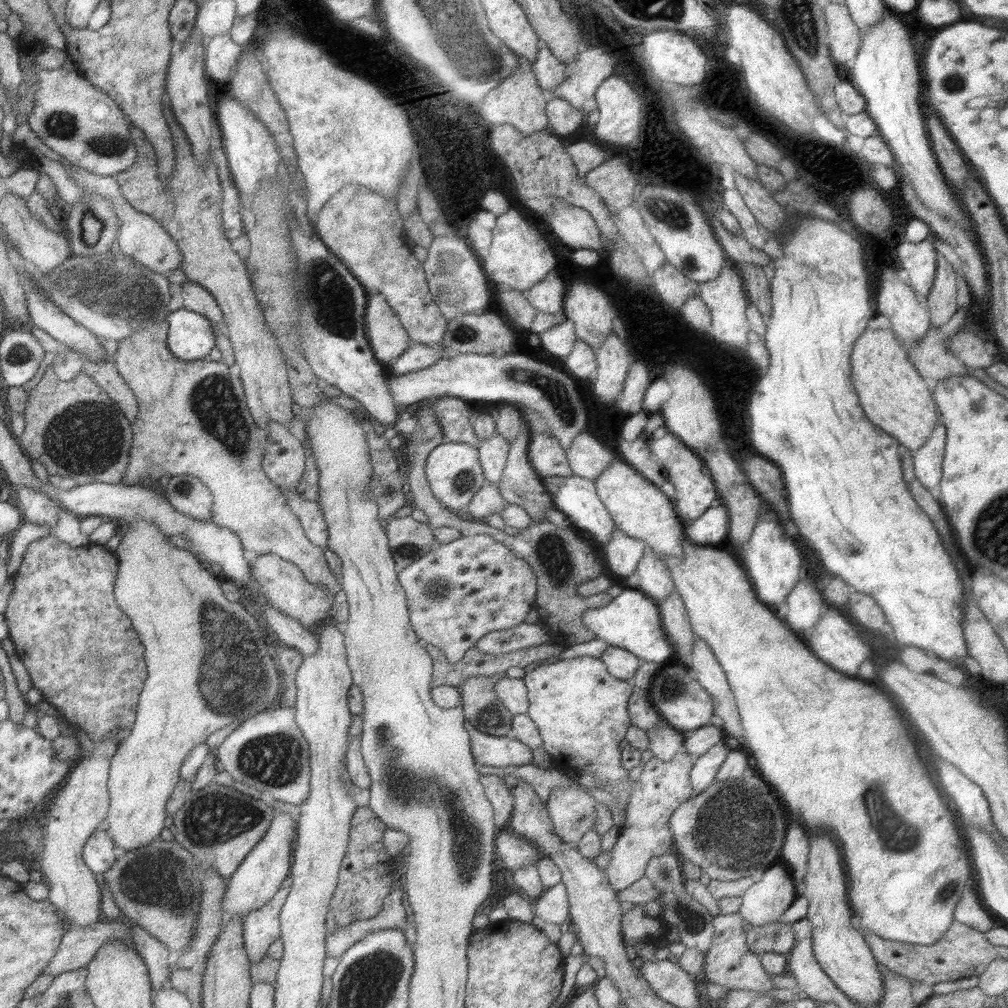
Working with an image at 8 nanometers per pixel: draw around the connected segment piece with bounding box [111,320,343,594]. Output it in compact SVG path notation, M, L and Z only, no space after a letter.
M155 320L143 330L137 330L131 336L117 342L117 352L111 356L117 374L127 384L137 402L137 420L131 424L133 428L133 444L129 450L131 458L123 480L127 482L127 486L135 486L139 484L139 480L147 478L159 480L165 474L197 476L211 490L213 522L233 530L249 556L277 554L279 558L295 564L303 572L305 580L309 580L311 584L327 588L331 594L341 592L343 586L329 570L325 550L307 540L301 522L289 510L279 488L263 472L265 434L257 428L245 404L239 368L235 364L229 368L223 362L175 360L175 356L167 348L167 330L169 330L167 320Z

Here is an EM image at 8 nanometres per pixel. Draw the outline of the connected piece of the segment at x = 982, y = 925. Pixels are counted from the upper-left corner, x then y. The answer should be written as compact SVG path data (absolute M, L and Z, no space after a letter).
M975 886L973 888L965 888L963 898L957 902L957 908L953 912L953 920L969 926L981 934L985 934L987 930L993 928L993 920L991 920L991 912L981 906L981 902L975 896Z

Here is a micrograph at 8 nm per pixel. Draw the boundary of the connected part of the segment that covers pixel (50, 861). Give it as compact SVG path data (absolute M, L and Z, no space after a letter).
M111 736L93 742L93 752L91 758L81 758L81 762L73 768L69 774L65 786L59 790L59 794L53 798L51 806L45 814L45 838L43 838L43 854L37 864L37 870L43 874L45 882L49 884L49 904L65 916L65 920L71 924L71 928L85 928L93 926L103 918L101 914L101 888L97 884L97 876L89 872L85 866L81 854L83 846L89 840L89 836L99 828L99 822L107 818L109 812L109 766L111 766L111 756L115 754L117 740Z

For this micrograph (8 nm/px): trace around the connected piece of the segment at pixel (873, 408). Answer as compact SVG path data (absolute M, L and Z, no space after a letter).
M867 328L853 344L851 352L851 382L865 416L891 434L897 444L915 452L921 448L939 424L939 412L933 402L929 386L915 372L907 350L891 330Z

